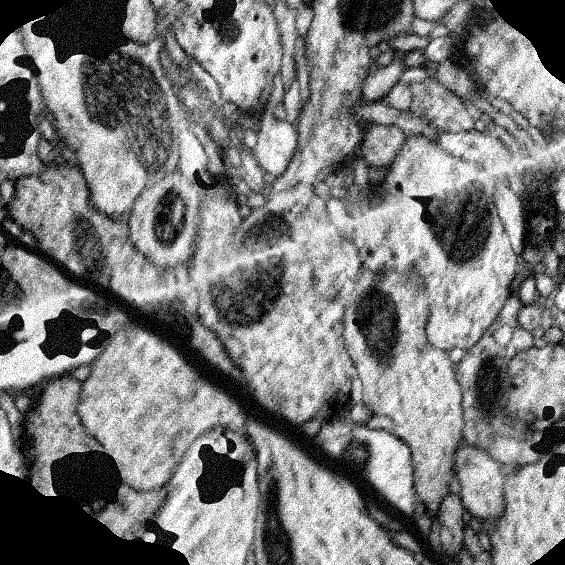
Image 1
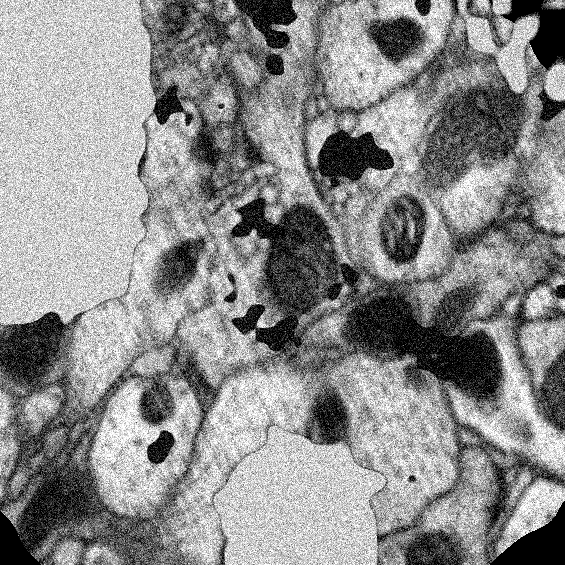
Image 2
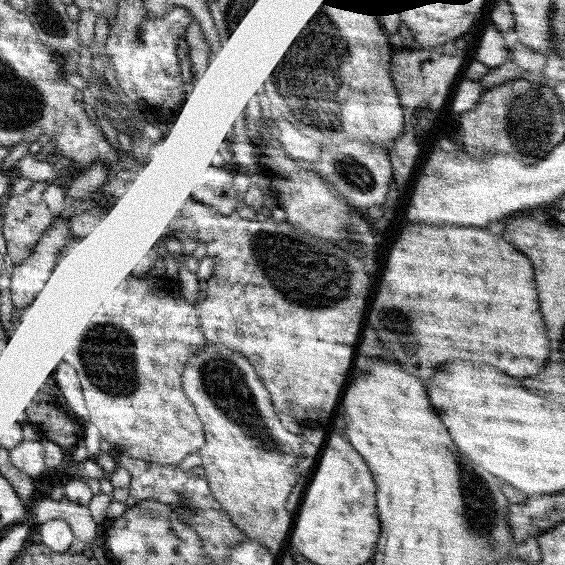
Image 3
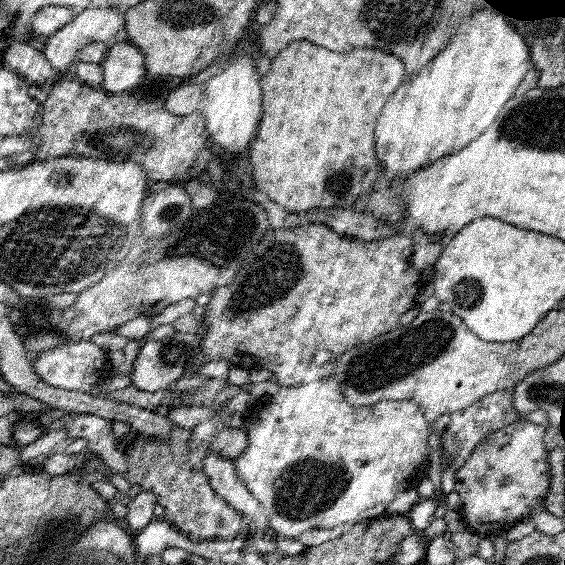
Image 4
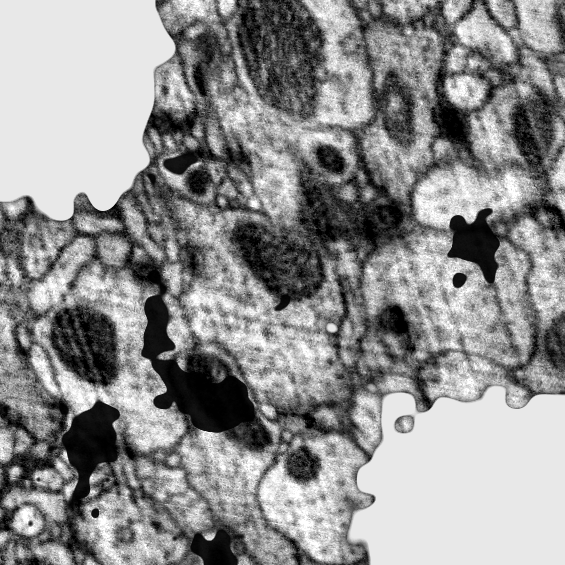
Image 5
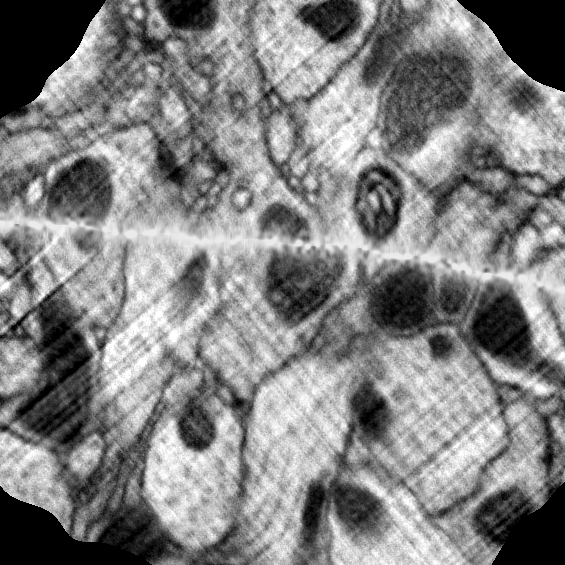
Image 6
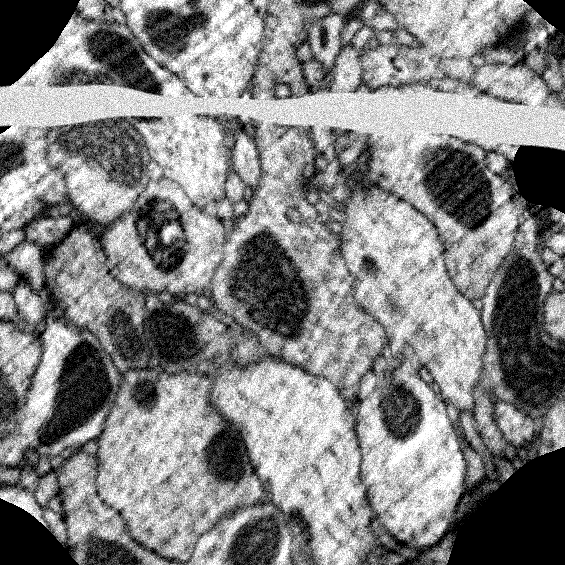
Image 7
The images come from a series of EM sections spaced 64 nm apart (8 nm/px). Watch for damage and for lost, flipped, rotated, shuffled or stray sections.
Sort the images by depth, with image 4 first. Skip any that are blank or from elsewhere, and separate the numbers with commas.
4, 5, 3, 1, 2, 6, 7

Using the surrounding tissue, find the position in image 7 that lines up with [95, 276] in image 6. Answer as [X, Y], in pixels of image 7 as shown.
[472, 251]

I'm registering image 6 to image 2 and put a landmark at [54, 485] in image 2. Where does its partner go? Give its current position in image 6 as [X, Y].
[113, 531]

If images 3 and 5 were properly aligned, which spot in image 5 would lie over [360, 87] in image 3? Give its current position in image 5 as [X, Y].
[331, 70]

